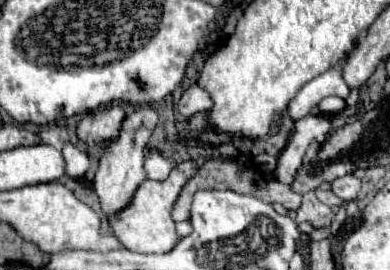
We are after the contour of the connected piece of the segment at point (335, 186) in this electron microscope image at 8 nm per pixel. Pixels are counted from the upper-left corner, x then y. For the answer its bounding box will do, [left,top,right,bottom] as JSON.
[331,175,361,201]

